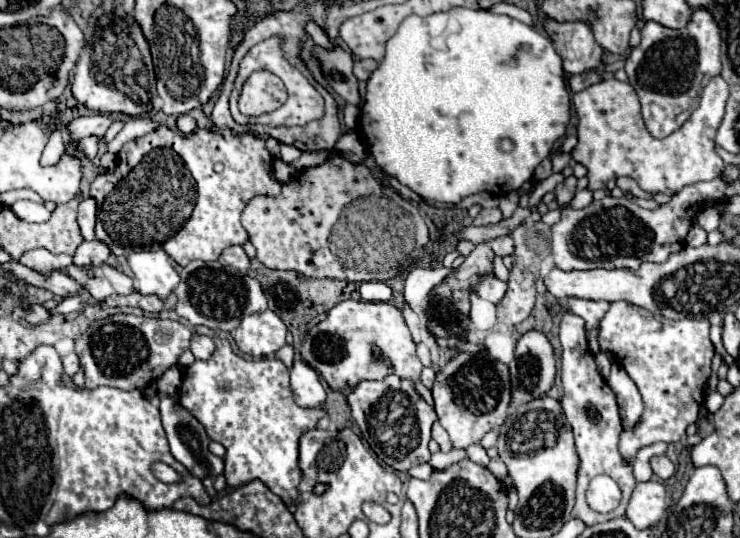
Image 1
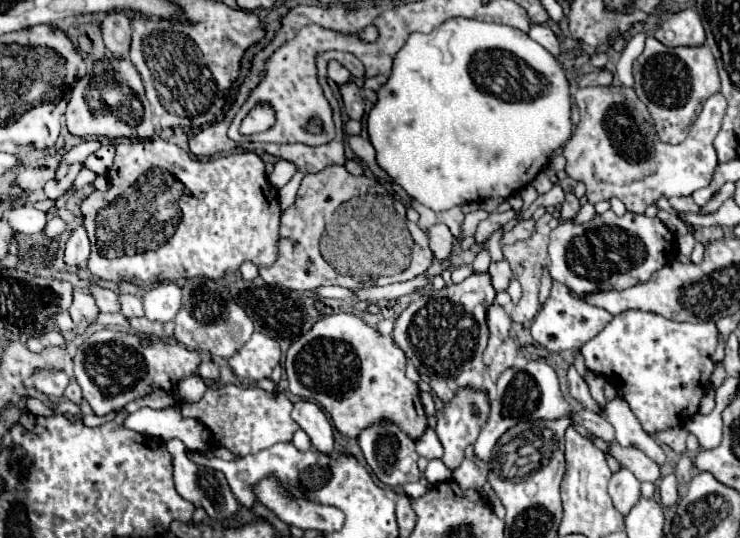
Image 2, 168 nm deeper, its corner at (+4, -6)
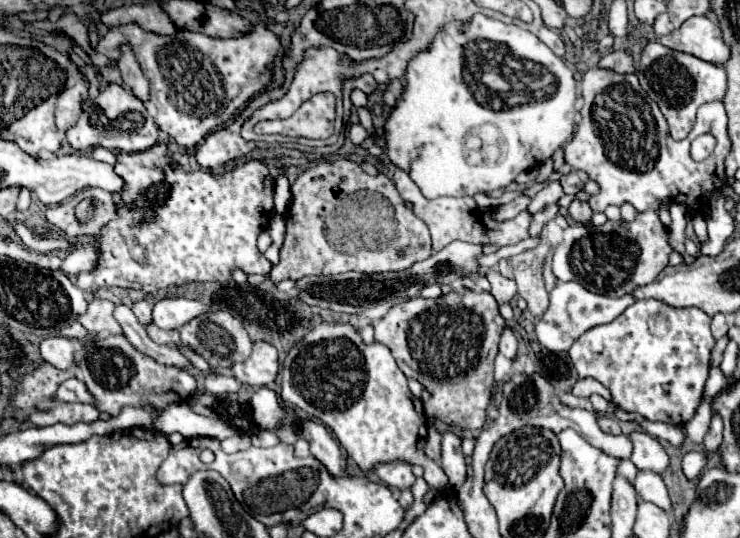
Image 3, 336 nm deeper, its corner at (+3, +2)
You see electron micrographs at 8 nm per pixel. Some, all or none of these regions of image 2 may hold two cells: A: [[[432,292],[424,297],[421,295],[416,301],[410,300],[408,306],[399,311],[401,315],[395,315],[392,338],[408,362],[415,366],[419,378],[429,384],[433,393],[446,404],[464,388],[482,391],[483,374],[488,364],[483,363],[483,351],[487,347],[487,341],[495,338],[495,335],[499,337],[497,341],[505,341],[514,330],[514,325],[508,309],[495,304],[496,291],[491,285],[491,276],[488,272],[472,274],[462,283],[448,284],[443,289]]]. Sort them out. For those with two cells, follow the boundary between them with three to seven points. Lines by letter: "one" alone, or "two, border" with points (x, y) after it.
A: two, border (494, 304), (487, 308), (486, 313), (486, 322), (491, 337)

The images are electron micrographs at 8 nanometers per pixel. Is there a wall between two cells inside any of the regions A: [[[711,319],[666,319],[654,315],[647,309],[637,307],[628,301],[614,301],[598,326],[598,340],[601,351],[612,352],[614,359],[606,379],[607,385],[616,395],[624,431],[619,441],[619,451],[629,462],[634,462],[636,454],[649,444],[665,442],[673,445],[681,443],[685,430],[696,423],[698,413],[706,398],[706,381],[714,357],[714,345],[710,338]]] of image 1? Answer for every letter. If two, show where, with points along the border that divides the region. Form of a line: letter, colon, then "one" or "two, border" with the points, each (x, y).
A: two, border (613, 359), (624, 369), (636, 385), (643, 403), (643, 410), (638, 421), (625, 429)

